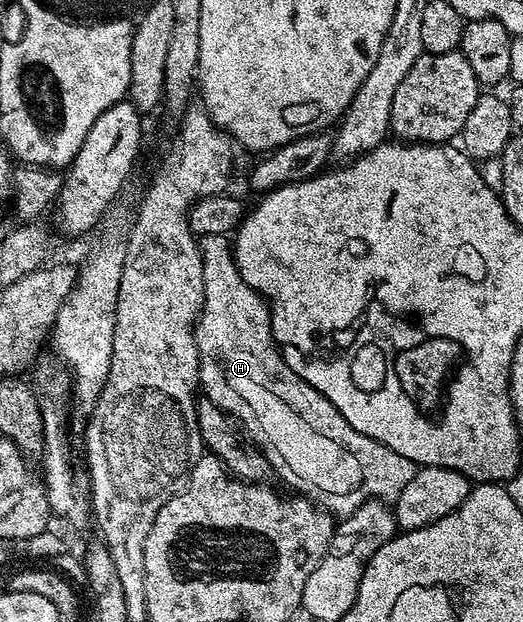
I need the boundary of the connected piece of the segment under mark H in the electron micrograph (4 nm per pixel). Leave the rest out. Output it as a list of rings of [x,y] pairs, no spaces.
[[[226,236],[201,237],[200,247],[202,250],[202,261],[204,262],[204,302],[202,304],[202,312],[198,315],[198,322],[194,325],[194,337],[196,338],[196,346],[198,347],[198,378],[205,399],[210,400],[216,407],[221,408],[223,412],[233,417],[244,429],[244,432],[244,427],[246,427],[247,433],[245,432],[245,435],[261,451],[266,453],[266,457],[270,459],[271,465],[277,471],[279,468],[284,475],[291,476],[290,484],[294,487],[291,489],[295,493],[314,501],[315,504],[325,508],[327,512],[333,514],[335,517],[351,516],[359,506],[367,504],[370,500],[380,500],[383,502],[397,500],[400,490],[404,490],[404,486],[408,486],[408,482],[412,482],[412,478],[418,472],[419,465],[413,464],[408,458],[404,458],[404,454],[396,454],[396,450],[388,450],[388,446],[384,446],[380,442],[376,442],[372,438],[360,434],[360,430],[353,428],[342,417],[340,410],[336,410],[336,406],[332,406],[332,402],[328,402],[328,398],[324,398],[324,394],[320,394],[315,388],[308,386],[308,382],[304,382],[304,378],[300,378],[286,365],[284,358],[278,353],[277,344],[274,342],[272,326],[270,325],[270,304],[265,296],[260,295],[256,290],[252,290],[252,286],[248,286],[248,282],[244,282],[244,278],[240,278],[240,270],[236,266],[234,253]]]

